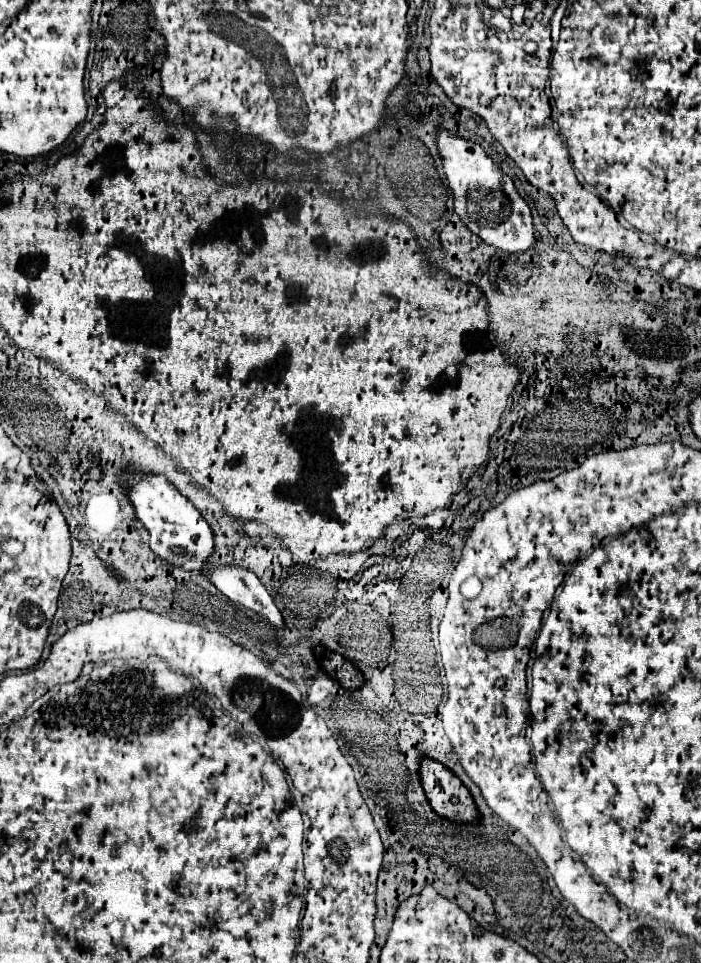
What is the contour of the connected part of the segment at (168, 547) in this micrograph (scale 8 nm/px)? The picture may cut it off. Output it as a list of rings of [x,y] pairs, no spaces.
[[[129,475],[125,483],[129,487],[129,499],[135,507],[135,515],[151,535],[151,551],[171,567],[201,571],[215,553],[215,535],[199,511],[163,475],[149,475],[143,479]]]

